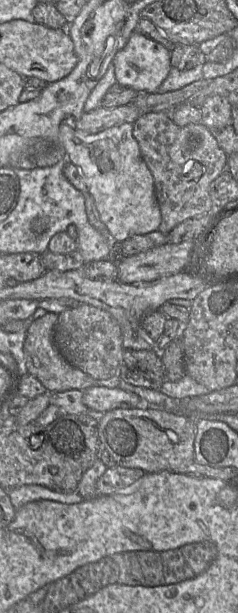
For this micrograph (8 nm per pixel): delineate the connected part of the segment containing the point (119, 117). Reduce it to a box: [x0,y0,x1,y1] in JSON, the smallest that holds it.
[77,104,141,134]

